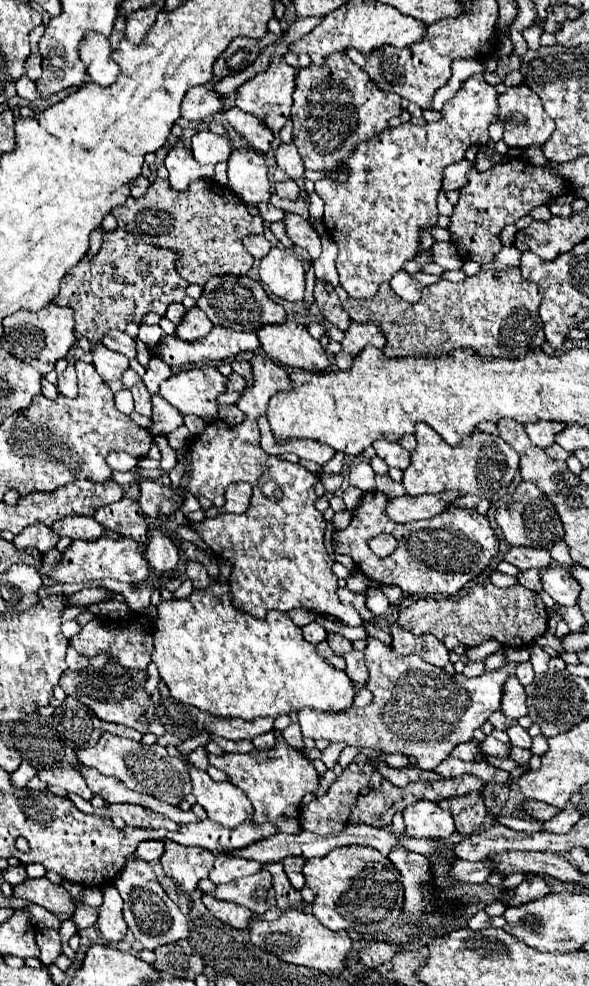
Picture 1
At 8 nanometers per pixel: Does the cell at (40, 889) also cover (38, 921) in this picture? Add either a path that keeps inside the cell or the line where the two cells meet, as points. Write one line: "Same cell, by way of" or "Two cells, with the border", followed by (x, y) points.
Two cells, with the border (30, 904), (45, 907), (47, 911), (59, 917), (62, 922)

